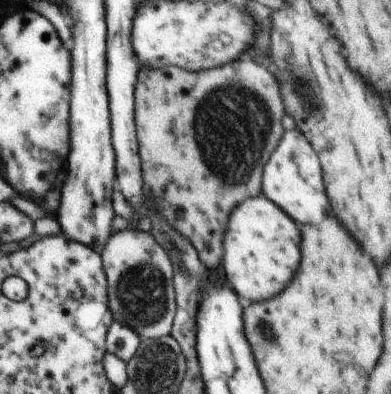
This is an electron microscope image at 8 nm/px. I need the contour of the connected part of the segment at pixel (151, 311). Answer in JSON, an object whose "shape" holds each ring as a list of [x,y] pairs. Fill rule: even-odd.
{"shape":[[[123,229],[109,237],[100,251],[102,267],[107,279],[109,309],[113,322],[131,327],[139,339],[170,336],[176,311],[173,287],[173,265],[165,249],[153,239],[151,232]]]}

